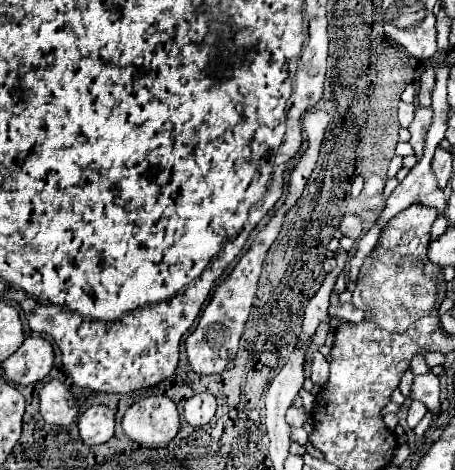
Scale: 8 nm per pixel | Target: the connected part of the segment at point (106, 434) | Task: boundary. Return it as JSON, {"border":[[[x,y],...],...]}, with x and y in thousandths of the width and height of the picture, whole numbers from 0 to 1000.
{"border":[[[193,866],[171,887],[171,921],[189,947],[233,943],[251,926],[251,879],[229,866]]]}

